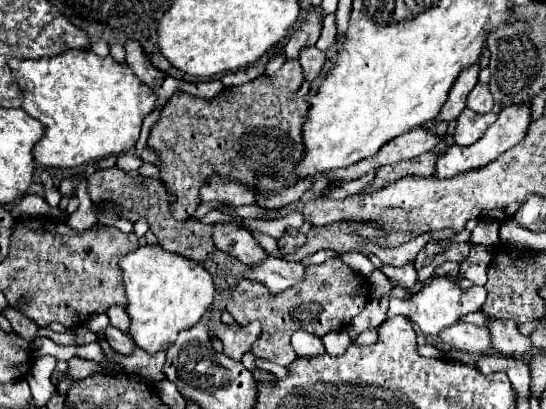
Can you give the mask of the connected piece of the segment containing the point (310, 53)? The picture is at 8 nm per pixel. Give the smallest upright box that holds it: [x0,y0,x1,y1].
[299,45,325,81]

